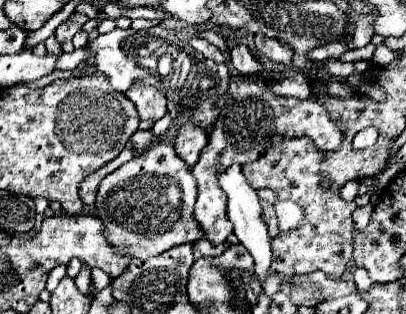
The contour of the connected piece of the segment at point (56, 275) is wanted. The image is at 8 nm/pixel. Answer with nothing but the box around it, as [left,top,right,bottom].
[46,264,67,292]

